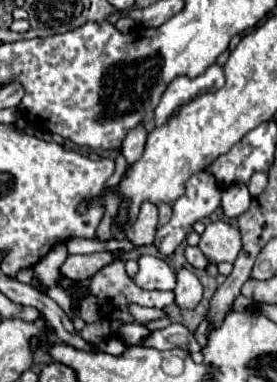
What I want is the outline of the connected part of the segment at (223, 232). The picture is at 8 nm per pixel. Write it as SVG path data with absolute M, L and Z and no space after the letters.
M225 221L209 223L201 233L201 241L199 241L199 249L215 265L223 261L233 263L239 255L241 245L243 241L239 239L239 231Z

